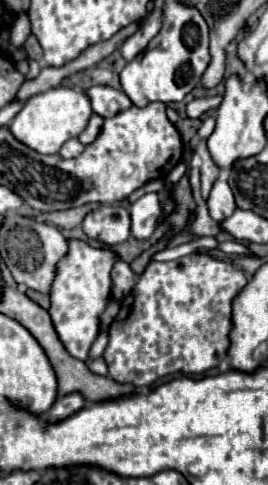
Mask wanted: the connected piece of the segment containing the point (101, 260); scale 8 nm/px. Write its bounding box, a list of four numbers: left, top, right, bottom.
[48,238,120,360]

